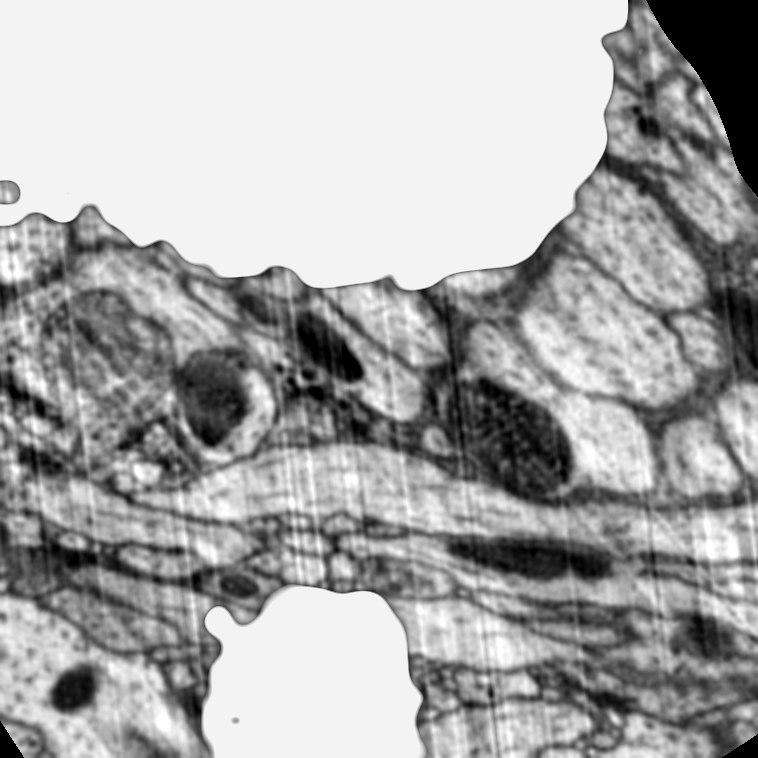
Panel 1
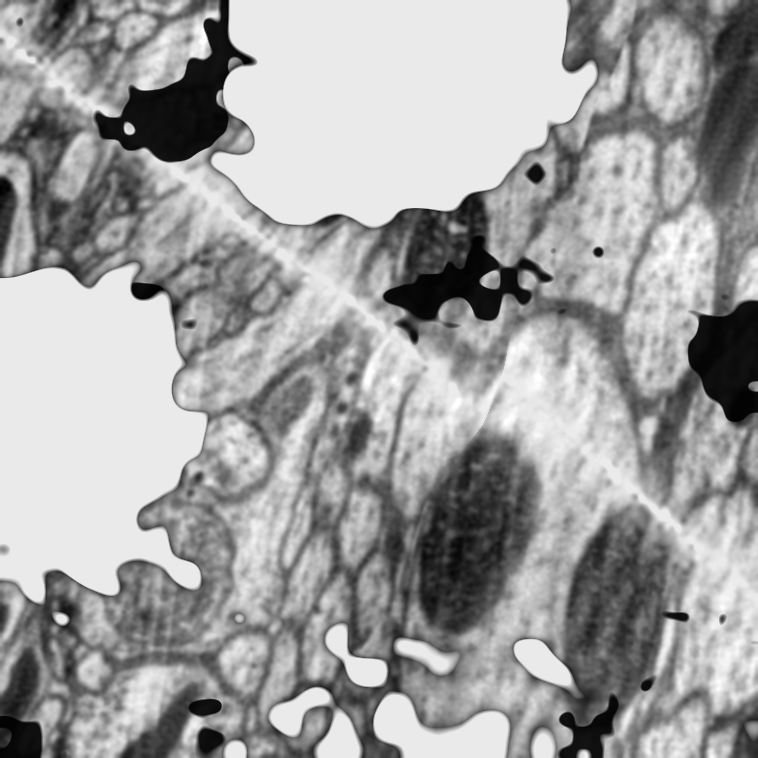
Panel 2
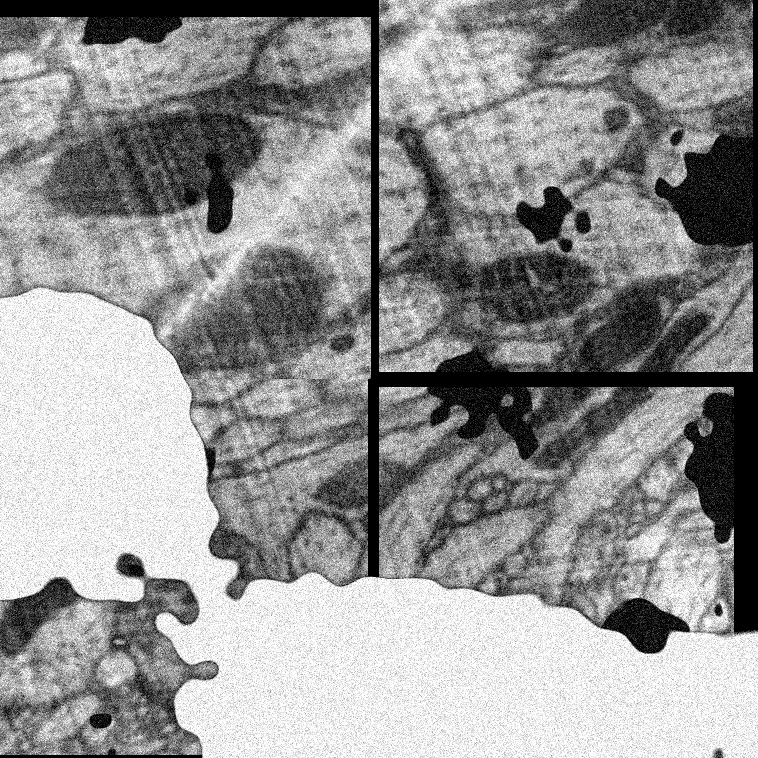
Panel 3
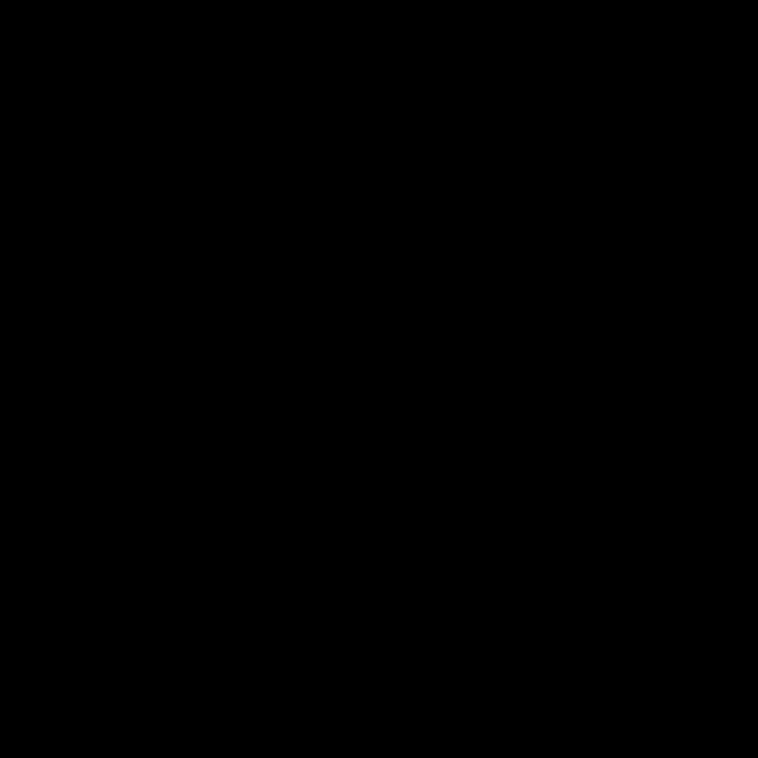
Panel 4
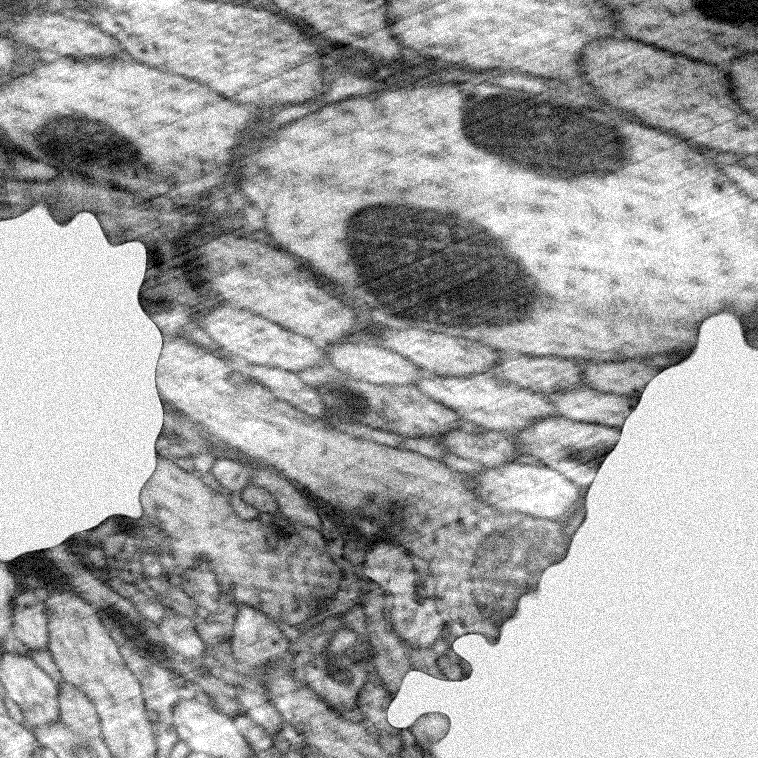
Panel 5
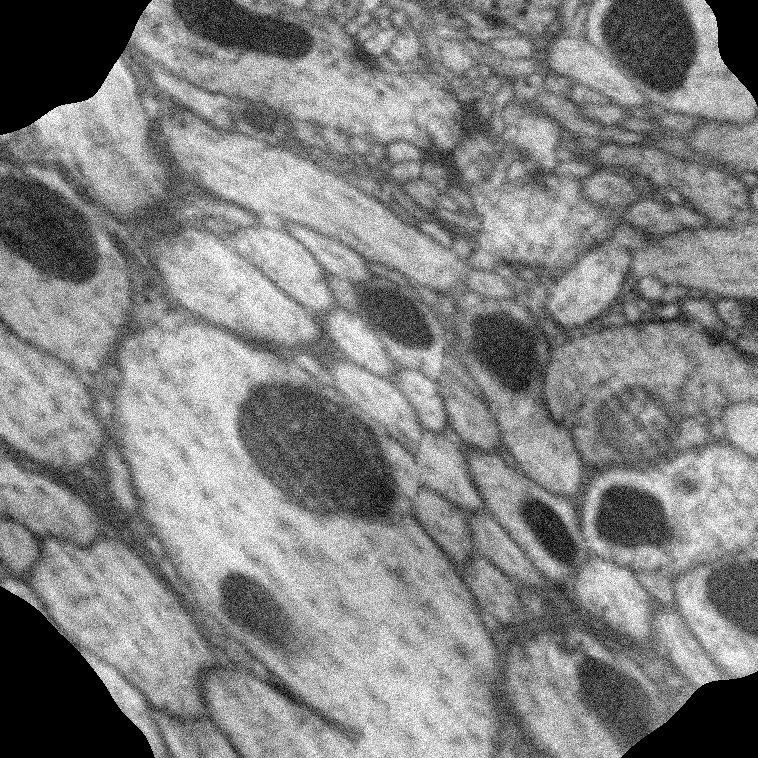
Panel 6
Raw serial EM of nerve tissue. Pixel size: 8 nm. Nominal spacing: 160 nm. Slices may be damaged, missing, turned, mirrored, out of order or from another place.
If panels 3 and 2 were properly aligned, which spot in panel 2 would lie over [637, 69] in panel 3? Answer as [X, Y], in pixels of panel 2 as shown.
[685, 78]

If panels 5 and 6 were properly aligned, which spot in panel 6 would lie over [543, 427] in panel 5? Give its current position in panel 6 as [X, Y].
[513, 523]

